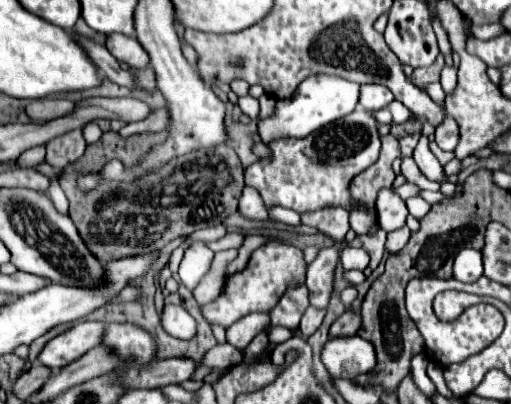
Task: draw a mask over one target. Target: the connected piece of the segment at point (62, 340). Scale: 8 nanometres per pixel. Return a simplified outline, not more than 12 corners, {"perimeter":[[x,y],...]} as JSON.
{"perimeter":[[78,322],[38,360],[54,370],[100,346],[104,322]]}

